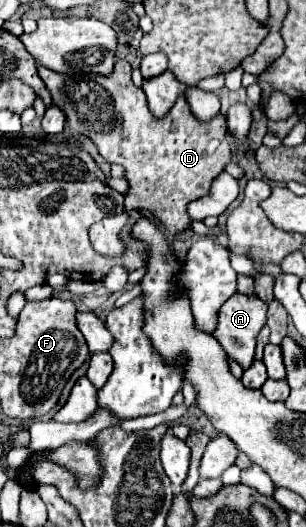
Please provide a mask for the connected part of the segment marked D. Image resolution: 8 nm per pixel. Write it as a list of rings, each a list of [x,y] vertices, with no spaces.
[[[116,60],[114,62],[114,72],[110,76],[102,74],[86,74],[86,78],[72,76],[72,74],[58,74],[52,72],[44,66],[38,66],[38,74],[44,80],[46,88],[50,90],[52,104],[60,106],[60,110],[66,114],[68,126],[78,132],[88,136],[96,146],[102,158],[110,164],[122,164],[126,168],[126,180],[130,182],[130,192],[124,202],[124,212],[116,214],[114,218],[104,218],[90,230],[90,242],[94,250],[102,256],[122,256],[126,252],[124,242],[120,240],[120,230],[128,222],[128,212],[130,210],[142,210],[142,212],[152,212],[170,234],[178,234],[190,226],[186,206],[188,202],[194,202],[208,194],[212,180],[224,170],[224,166],[230,162],[232,152],[230,144],[226,140],[226,120],[224,116],[216,116],[210,122],[200,122],[192,112],[184,96],[178,98],[176,106],[166,114],[164,120],[158,120],[150,114],[146,96],[142,88],[138,88],[132,82],[132,66],[126,60]]]

